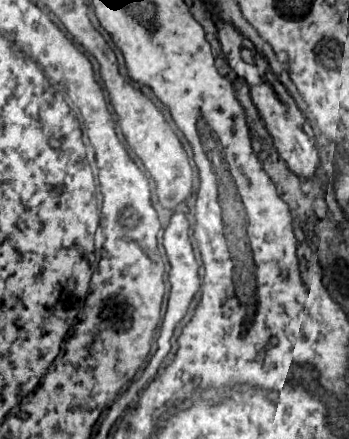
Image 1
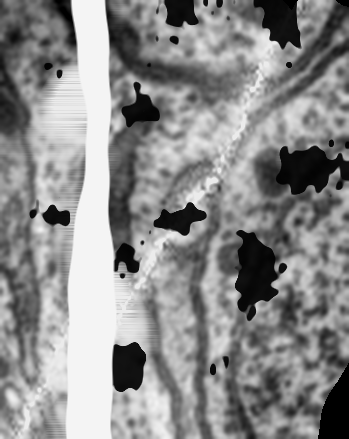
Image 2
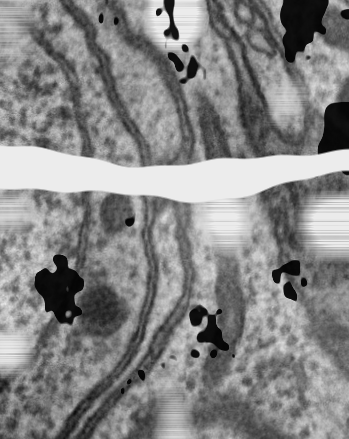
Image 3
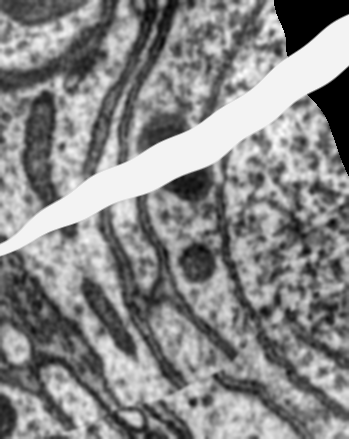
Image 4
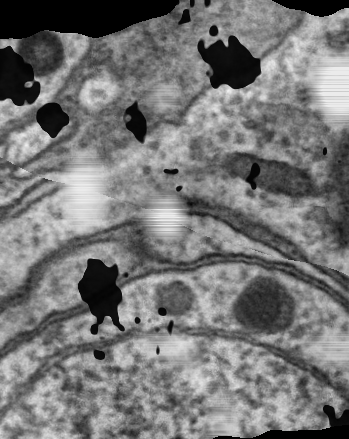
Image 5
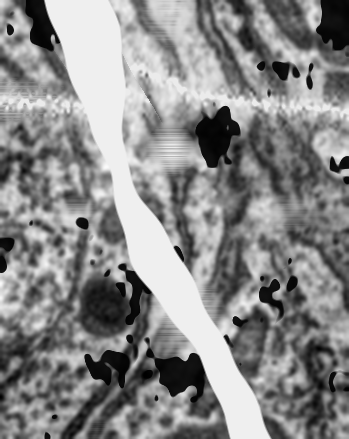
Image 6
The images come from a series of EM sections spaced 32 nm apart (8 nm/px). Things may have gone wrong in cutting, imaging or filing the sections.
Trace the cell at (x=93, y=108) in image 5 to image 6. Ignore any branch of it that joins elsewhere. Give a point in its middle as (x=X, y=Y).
(x=338, y=152)

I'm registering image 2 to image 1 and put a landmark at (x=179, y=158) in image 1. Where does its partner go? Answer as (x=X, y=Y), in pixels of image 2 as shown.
(x=162, y=298)

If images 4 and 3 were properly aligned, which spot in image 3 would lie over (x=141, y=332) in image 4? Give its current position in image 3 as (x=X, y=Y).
(x=190, y=128)

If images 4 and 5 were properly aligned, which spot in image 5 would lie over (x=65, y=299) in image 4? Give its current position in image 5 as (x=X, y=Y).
(x=125, y=153)

